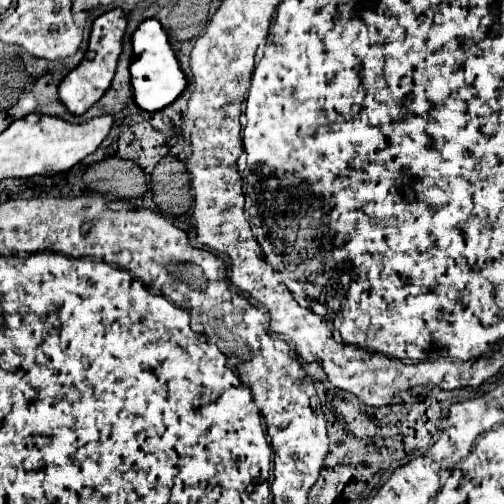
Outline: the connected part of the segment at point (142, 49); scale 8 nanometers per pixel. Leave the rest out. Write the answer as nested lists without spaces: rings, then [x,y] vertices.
[[[149,18],[139,24],[139,28],[133,34],[133,62],[131,62],[131,84],[135,102],[149,112],[161,110],[169,106],[187,86],[187,78],[181,70],[179,60],[175,58],[175,52],[169,44],[167,32],[163,30],[161,22],[157,18]]]

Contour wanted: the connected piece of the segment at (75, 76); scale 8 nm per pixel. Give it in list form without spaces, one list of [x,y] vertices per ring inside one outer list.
[[[115,8],[103,16],[99,16],[93,22],[93,30],[91,30],[91,38],[89,38],[89,48],[85,52],[85,58],[81,60],[81,64],[71,70],[65,80],[59,86],[59,94],[61,100],[65,102],[67,110],[73,114],[85,114],[111,86],[111,80],[115,76],[115,68],[117,68],[117,60],[119,54],[123,50],[123,34],[127,30],[127,14],[121,8]]]

